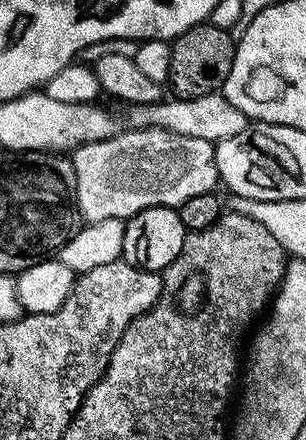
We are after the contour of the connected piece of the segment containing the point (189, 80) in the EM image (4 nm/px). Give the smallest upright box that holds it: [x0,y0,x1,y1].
[167,22,237,99]

